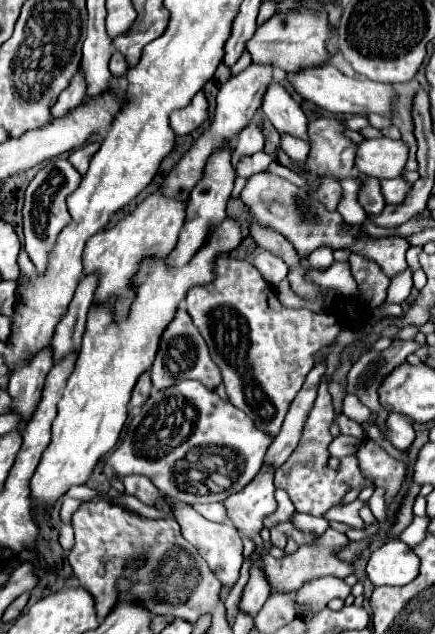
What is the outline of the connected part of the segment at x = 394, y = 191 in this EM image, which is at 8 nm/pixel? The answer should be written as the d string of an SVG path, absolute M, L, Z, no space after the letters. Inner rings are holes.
M403 176L395 180L381 180L381 192L389 204L401 204L407 198L407 192L411 190L411 182L407 182Z

